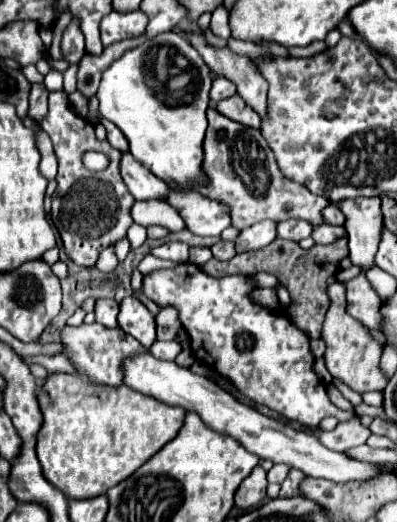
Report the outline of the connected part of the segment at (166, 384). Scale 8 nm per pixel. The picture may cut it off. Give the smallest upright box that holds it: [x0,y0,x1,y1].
[124,354,380,482]

